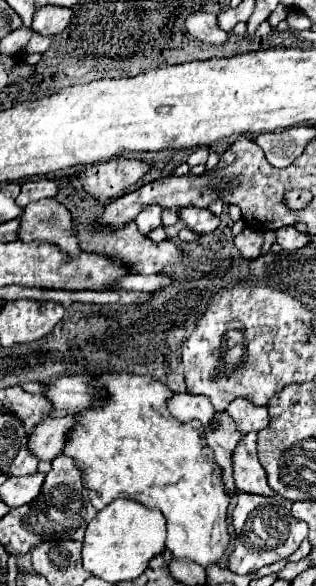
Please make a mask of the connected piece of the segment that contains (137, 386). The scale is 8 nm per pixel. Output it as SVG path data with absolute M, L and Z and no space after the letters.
M107 372L107 374L99 374L95 376L95 380L91 382L91 388L101 392L105 390L107 392L107 400L103 406L97 406L97 408L87 408L79 414L75 414L75 424L69 428L67 432L67 440L65 440L65 448L63 448L63 454L73 458L75 464L79 466L81 474L83 474L83 482L85 486L89 488L89 498L91 498L91 504L101 510L105 508L107 504L111 504L115 498L129 498L129 500L137 500L145 506L153 506L153 508L159 508L165 518L167 518L167 548L173 552L175 558L189 558L201 566L209 566L209 564L217 564L217 560L221 556L227 554L229 550L229 534L227 534L227 506L229 506L229 496L227 492L223 490L223 482L221 482L221 470L217 468L217 464L211 460L207 448L205 448L205 438L203 438L203 428L199 422L179 422L177 418L171 416L169 408L167 408L167 400L169 396L173 396L173 392L161 384L159 380L153 380L151 376L137 376L137 374L115 374L115 372Z

